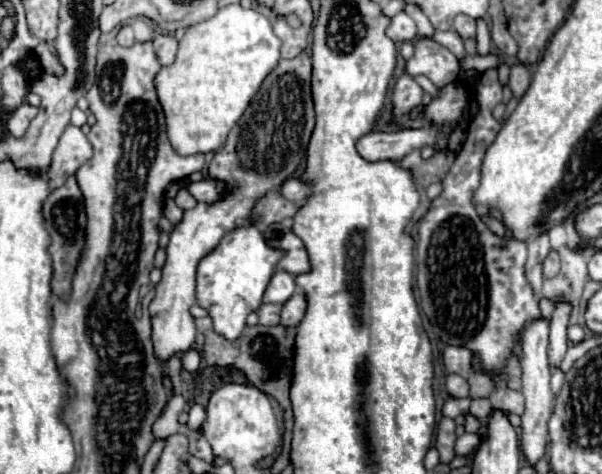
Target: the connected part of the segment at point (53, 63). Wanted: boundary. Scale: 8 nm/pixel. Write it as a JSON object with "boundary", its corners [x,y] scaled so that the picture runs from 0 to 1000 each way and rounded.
{"boundary":[[[75,89],[58,101],[58,114],[65,118],[65,127],[68,127],[68,135],[71,135],[71,143],[75,143],[78,156],[95,156],[95,160],[106,156],[108,148],[105,139],[101,139],[101,131],[78,105]]]}

